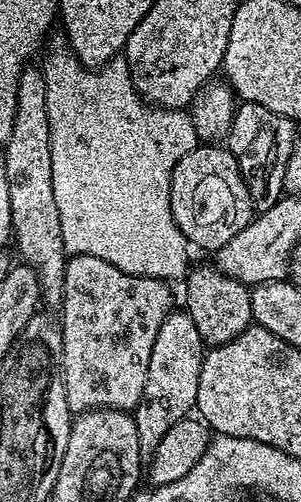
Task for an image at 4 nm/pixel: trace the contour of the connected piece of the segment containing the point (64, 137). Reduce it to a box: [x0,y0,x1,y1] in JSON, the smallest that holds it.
[40,49,200,280]

